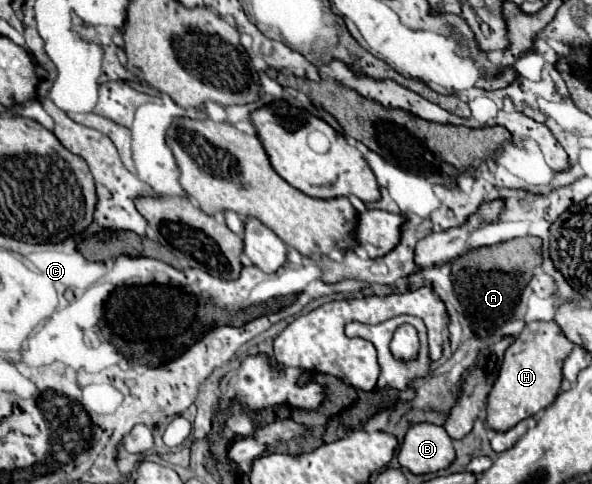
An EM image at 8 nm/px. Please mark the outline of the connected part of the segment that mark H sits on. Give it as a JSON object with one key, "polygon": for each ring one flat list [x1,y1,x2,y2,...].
{"polygon":[[531,322,507,348,501,372,487,396,487,426,497,432,511,430,517,422,541,412,557,398,561,388,563,360,575,346,561,334,555,322]]}

